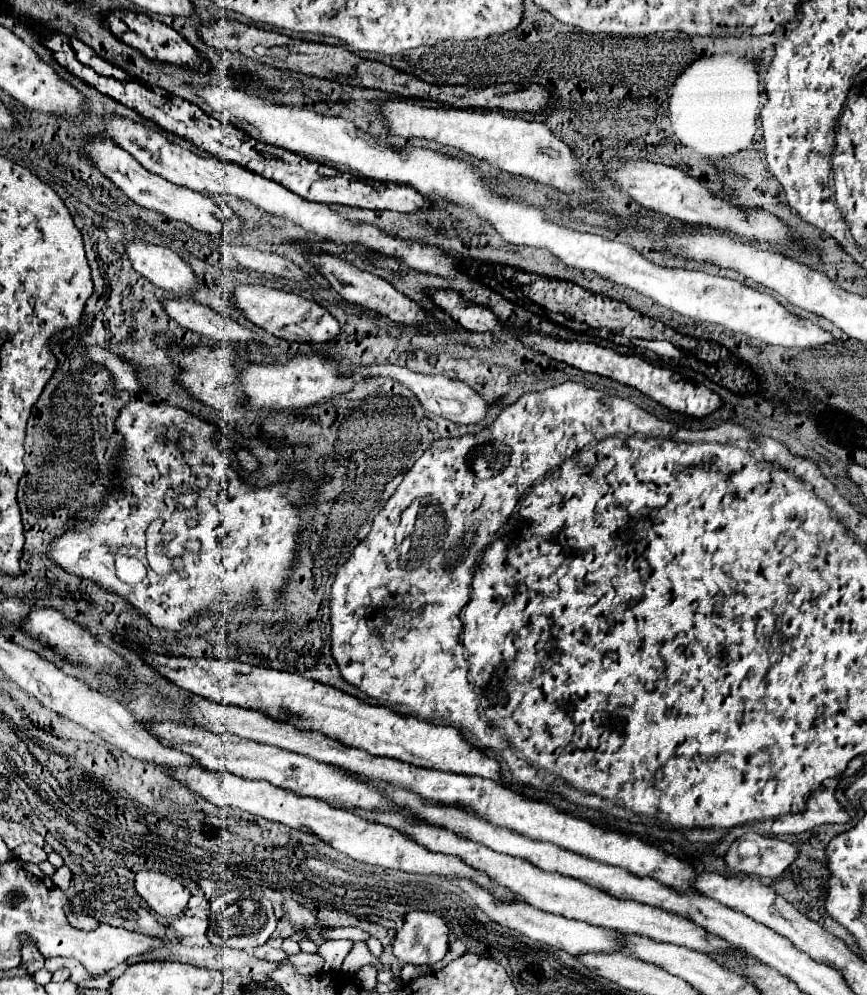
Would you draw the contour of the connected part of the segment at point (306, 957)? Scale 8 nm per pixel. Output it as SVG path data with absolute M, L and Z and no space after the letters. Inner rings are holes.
M296 953L296 955L290 955L286 961L292 963L298 969L298 973L304 973L304 975L316 975L318 971L324 969L324 959L312 953Z

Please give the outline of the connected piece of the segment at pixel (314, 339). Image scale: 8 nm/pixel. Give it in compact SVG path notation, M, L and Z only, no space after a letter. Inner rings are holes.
M242 285L234 291L234 297L236 297L236 307L242 309L254 325L266 329L268 333L280 339L296 343L330 343L336 341L340 335L338 321L324 307L320 307L316 301L302 299L294 293L268 289L268 287Z

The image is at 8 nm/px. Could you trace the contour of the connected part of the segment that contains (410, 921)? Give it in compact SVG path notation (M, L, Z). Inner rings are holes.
M410 911L404 919L404 927L396 933L396 937L392 941L392 951L402 965L406 965L406 963L434 965L434 963L442 961L444 955L448 953L448 927L436 913Z

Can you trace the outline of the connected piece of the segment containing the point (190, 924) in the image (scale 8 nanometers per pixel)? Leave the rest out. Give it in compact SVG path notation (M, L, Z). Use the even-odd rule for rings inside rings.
M178 917L172 923L172 927L178 937L194 937L194 935L204 935L208 929L208 923L198 917Z

